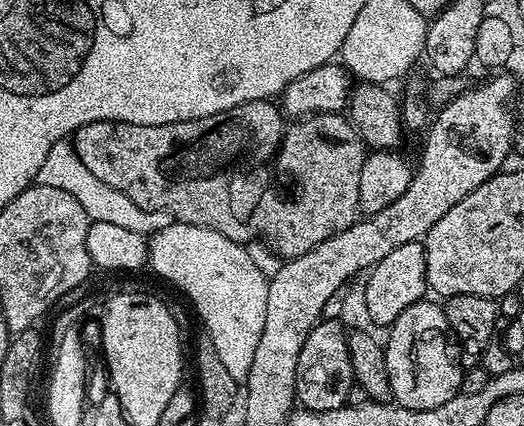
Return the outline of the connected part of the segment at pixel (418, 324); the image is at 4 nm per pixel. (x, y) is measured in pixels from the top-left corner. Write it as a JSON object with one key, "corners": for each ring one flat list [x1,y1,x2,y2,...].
{"corners":[[425,298,414,302,389,327,389,344,384,347,386,370,390,374,392,400,401,408,434,410,434,406,450,402,460,392,466,371,465,365,460,365,462,349,452,335,443,307,430,301]]}

